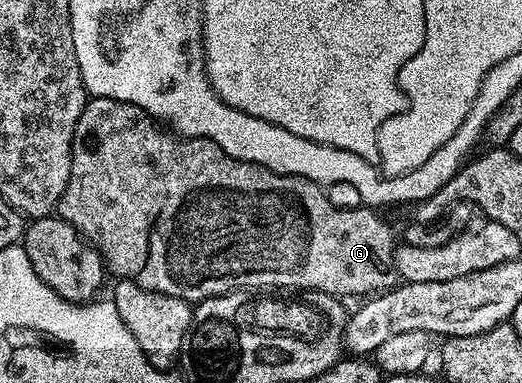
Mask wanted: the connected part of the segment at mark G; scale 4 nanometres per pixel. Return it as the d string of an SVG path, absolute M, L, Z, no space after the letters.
M90 96L79 115L79 123L75 123L73 146L69 154L71 155L71 175L67 179L67 187L61 196L60 217L67 223L71 223L71 227L75 227L78 233L96 249L97 254L105 262L106 270L112 276L114 273L114 278L133 281L141 289L196 303L238 291L300 291L302 289L318 289L321 293L332 293L338 299L346 299L345 297L353 297L356 293L373 295L378 291L392 289L398 284L397 269L393 266L395 248L393 233L383 218L373 214L376 212L372 208L340 209L339 206L333 205L332 199L325 194L328 192L314 181L308 181L305 177L276 173L253 161L235 159L227 155L223 147L219 147L217 140L212 141L207 137L182 139L162 128L147 111L135 107L135 103Z

